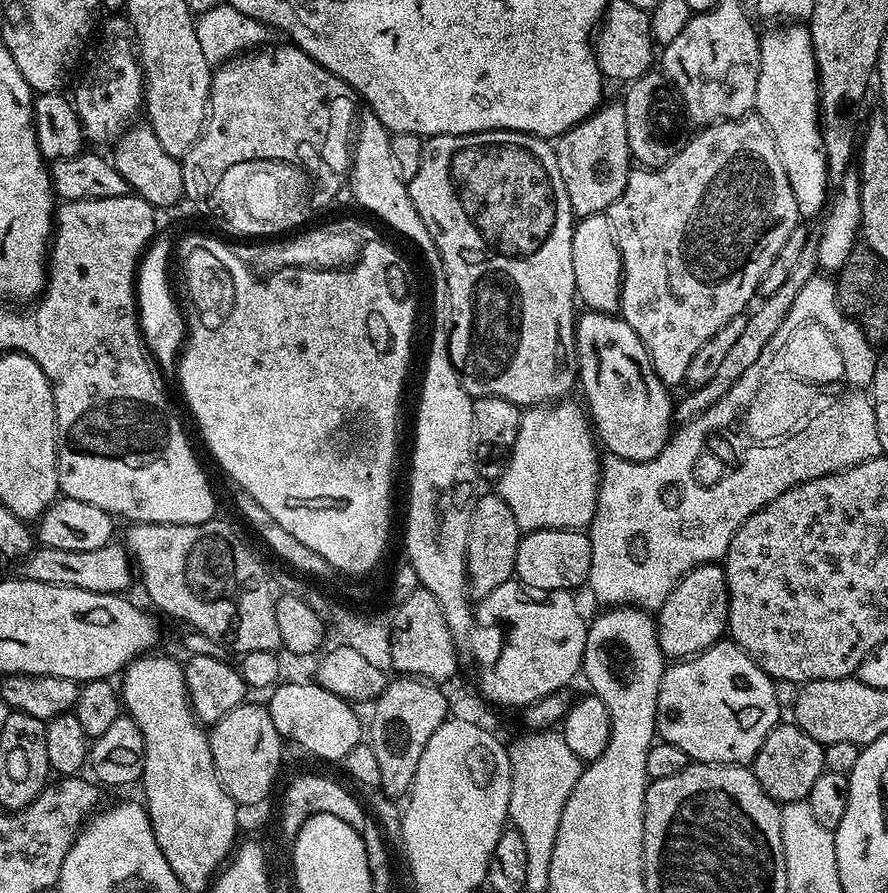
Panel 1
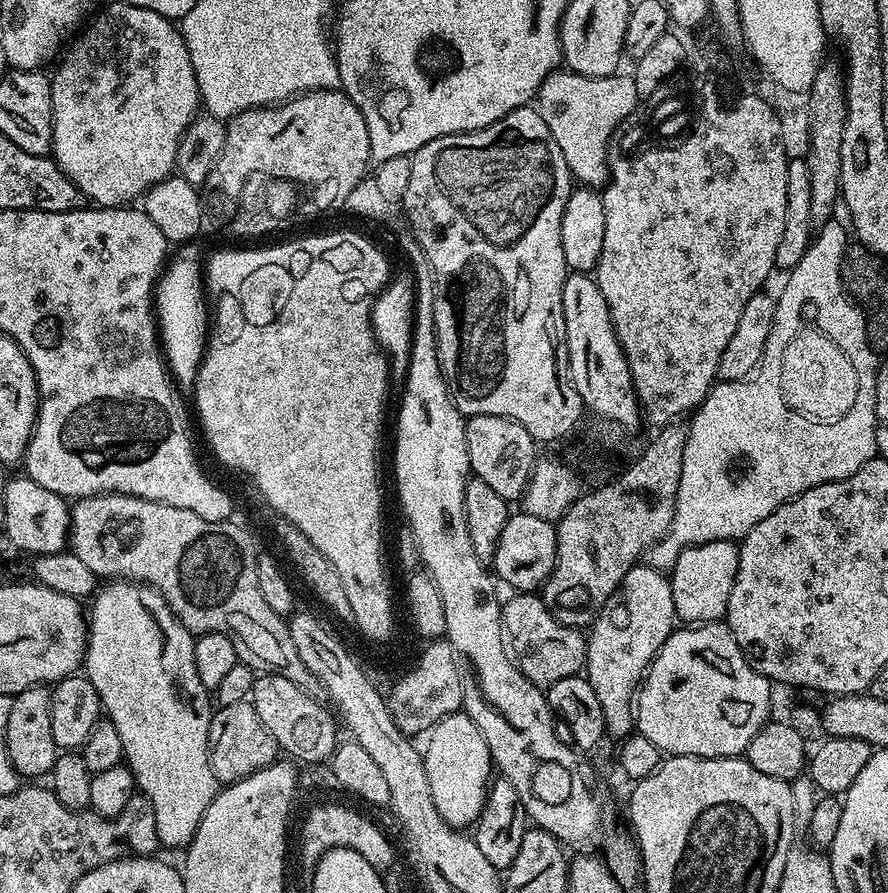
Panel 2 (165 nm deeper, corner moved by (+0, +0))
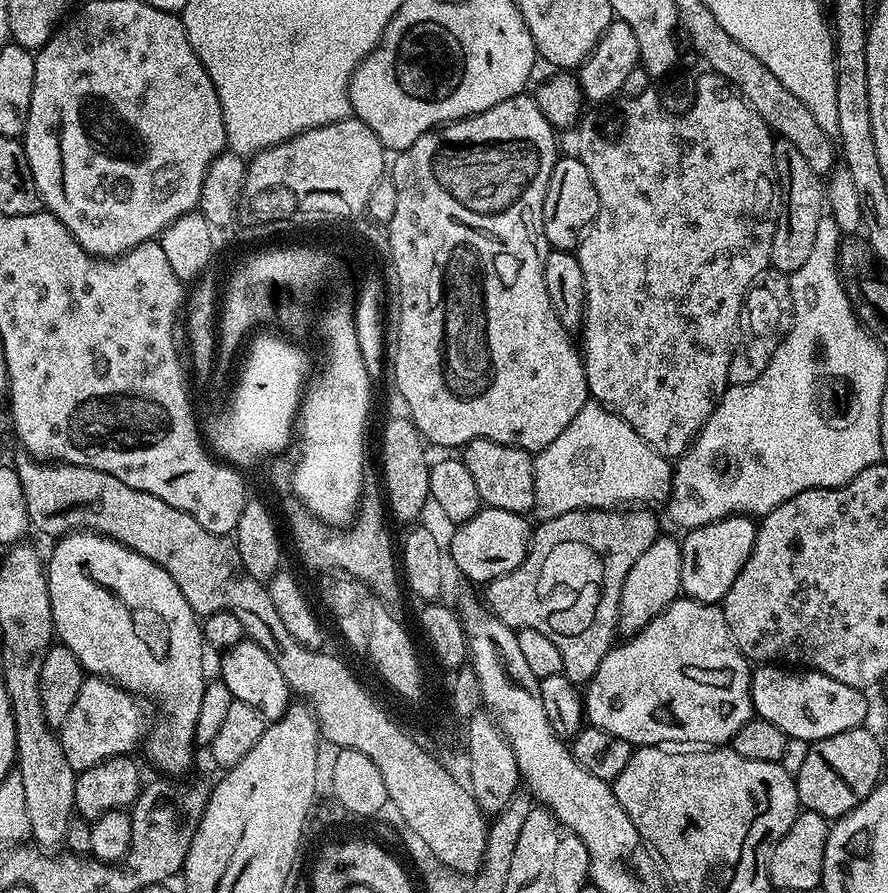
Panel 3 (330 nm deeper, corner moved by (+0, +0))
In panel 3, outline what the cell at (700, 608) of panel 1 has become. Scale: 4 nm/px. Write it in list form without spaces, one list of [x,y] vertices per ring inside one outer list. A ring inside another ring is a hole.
[[[743,514],[728,516],[724,520],[691,529],[685,535],[688,537],[683,537],[680,550],[680,587],[683,595],[689,600],[697,600],[703,604],[720,604],[730,586],[734,586],[734,578],[738,578],[742,566],[754,550],[757,529],[757,521]]]

